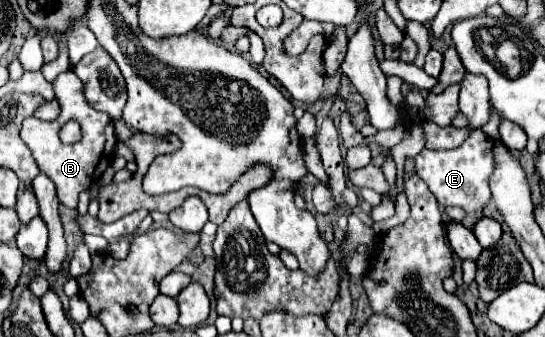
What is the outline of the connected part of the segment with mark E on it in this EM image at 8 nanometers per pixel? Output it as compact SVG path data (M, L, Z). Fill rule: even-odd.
M472 130L462 146L454 150L428 150L424 148L416 158L416 174L428 184L430 192L442 206L460 206L466 210L464 226L472 228L482 218L482 208L490 200L490 176L494 172L494 142L482 130Z

